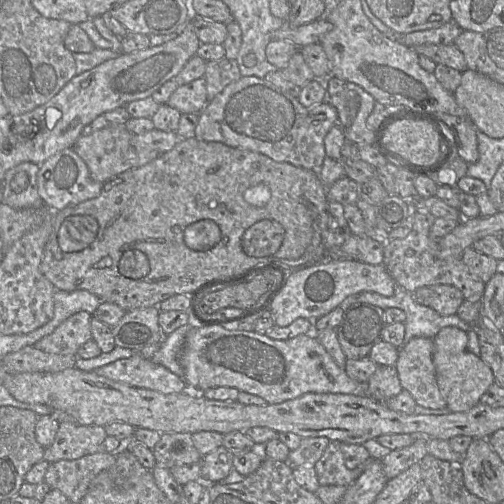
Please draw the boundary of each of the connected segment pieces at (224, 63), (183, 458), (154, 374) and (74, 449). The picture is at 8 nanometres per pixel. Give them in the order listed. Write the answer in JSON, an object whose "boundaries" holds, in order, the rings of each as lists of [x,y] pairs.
{"boundaries":[[[[223,57],[219,60],[207,61],[203,78],[206,79],[208,102],[223,91],[227,85],[241,77],[236,59]]],[[[162,433],[152,451],[156,465],[169,469],[197,463],[202,459],[190,433]]],[[[134,352],[128,358],[99,367],[94,372],[130,386],[166,394],[184,393],[188,387],[183,378],[153,362],[151,358],[143,357],[139,352]]],[[[60,422],[53,443],[45,448],[44,459],[52,463],[59,460],[75,460],[96,453],[107,436],[103,426]]]]}

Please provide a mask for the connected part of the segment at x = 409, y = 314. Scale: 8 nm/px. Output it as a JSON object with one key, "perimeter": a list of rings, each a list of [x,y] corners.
{"perimeter":[[[396,285],[396,292],[391,297],[385,297],[375,292],[362,292],[356,296],[357,302],[368,303],[383,310],[388,308],[399,308],[405,313],[405,336],[403,344],[414,337],[425,337],[433,339],[444,327],[453,326],[465,332],[474,326],[462,321],[457,314],[442,316],[430,307],[419,304],[412,296]]]}

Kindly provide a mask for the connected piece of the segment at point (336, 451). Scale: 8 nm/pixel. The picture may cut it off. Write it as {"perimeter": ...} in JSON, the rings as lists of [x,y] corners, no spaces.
{"perimeter":[[[330,441],[322,457],[314,464],[320,486],[347,486],[349,487],[362,473],[372,458],[367,459],[354,470],[344,464],[341,451],[341,442]]]}

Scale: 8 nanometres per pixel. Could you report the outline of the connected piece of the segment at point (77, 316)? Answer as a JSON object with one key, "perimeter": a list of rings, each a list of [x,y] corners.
{"perimeter":[[[87,311],[76,312],[33,346],[47,353],[77,355],[79,348],[92,339],[92,317],[93,314]]]}

